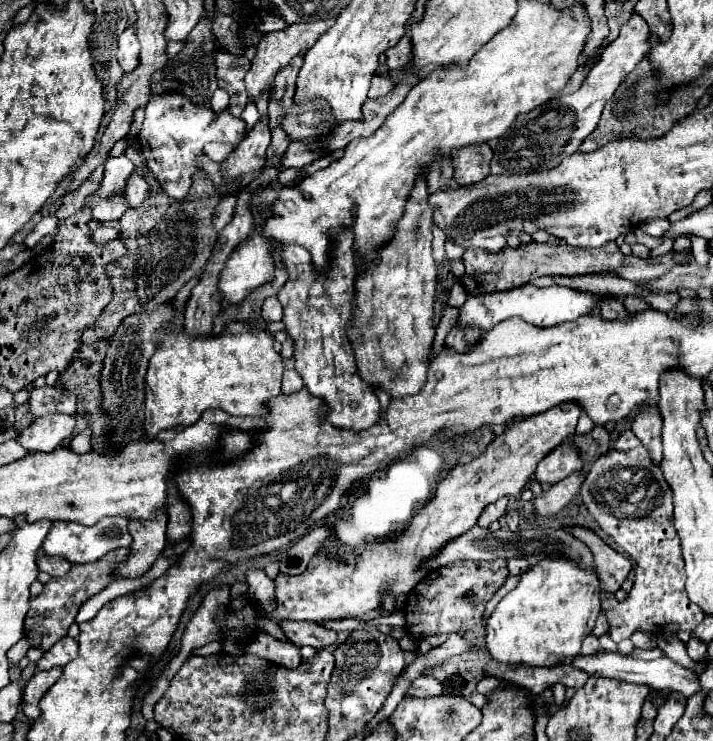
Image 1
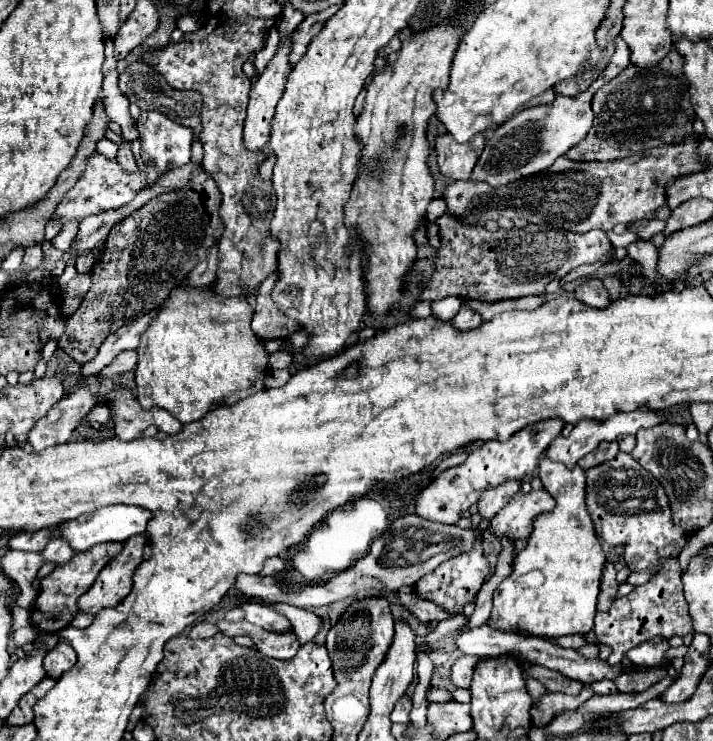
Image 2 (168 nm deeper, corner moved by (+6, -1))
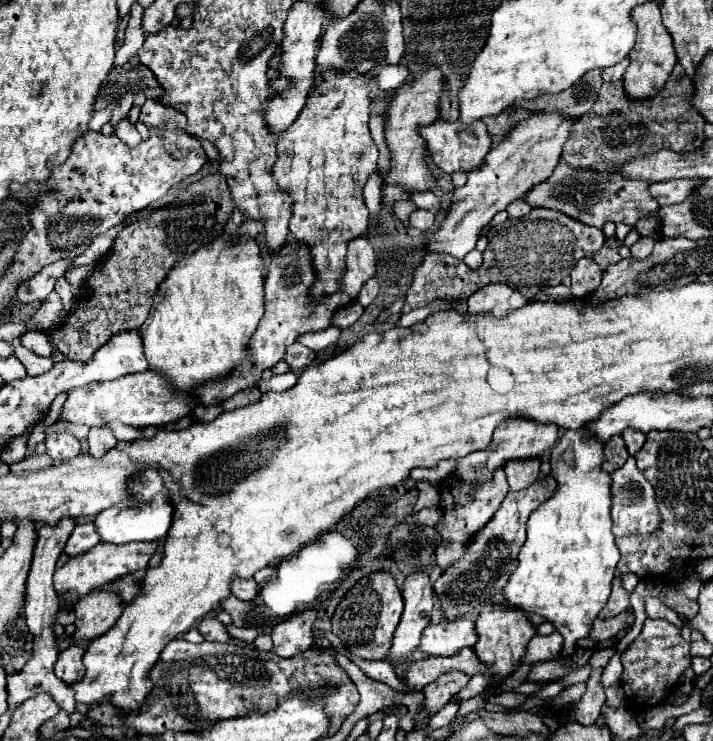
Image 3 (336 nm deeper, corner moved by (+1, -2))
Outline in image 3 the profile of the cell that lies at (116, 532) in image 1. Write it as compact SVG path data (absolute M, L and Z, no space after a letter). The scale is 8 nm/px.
M143 471L135 481L131 481L131 491L135 497L127 503L113 505L95 517L95 531L105 543L131 543L131 541L159 541L167 535L171 525L173 507L167 501L167 491L157 471Z

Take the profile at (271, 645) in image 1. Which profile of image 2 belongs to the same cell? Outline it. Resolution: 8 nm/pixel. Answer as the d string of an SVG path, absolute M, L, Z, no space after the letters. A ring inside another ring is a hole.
M222 620L218 622L218 629L230 638L234 638L238 634L250 636L262 654L266 654L270 658L278 658L278 660L292 658L300 648L300 640L294 632L270 632L270 630L250 624L246 620L236 623ZM234 626L238 626L238 628L234 628Z

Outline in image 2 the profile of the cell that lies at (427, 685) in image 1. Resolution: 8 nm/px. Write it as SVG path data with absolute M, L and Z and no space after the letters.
M406 694L406 696L402 696L402 698L396 702L396 706L394 706L392 714L390 714L390 720L392 720L392 722L400 722L400 724L408 724L408 722L410 722L410 718L408 718L410 710L412 710L412 702L410 702L410 696Z

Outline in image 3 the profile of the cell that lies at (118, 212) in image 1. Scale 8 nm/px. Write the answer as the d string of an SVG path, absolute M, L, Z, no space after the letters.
M59 259L51 265L45 265L37 275L33 275L31 279L23 281L23 285L17 289L19 293L19 301L21 303L35 303L35 301L43 301L55 287L57 277L61 277L67 267L73 263L73 259Z

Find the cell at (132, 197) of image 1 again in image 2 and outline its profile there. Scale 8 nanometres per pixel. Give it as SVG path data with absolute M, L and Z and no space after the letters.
M122 142L118 146L118 156L116 158L118 158L118 162L122 164L124 170L134 170L136 168L136 160L134 160L134 154L130 150L130 142Z

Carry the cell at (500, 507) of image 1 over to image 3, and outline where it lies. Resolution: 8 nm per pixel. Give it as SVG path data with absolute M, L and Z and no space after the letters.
M539 459L507 463L505 473L509 481L509 491L521 491L531 483L535 483L535 479L539 477Z

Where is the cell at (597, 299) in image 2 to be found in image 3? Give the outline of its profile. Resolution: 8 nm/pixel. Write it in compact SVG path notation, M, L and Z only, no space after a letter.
M591 257L581 259L571 271L571 293L573 293L573 297L575 299L587 299L589 291L591 289L595 291L595 287L599 287L601 275L603 275L603 271L599 269L599 265Z

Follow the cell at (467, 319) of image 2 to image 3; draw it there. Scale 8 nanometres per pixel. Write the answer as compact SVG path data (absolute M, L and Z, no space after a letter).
M491 283L479 291L475 291L475 295L471 295L471 299L467 299L467 313L473 315L491 315L495 319L501 319L503 315L509 315L509 311L515 311L519 307L523 307L527 303L527 299L501 283Z

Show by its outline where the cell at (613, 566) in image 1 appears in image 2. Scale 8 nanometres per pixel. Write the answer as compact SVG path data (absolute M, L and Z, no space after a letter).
M606 564L604 576L602 576L602 590L598 596L598 612L606 612L610 604L616 600L618 594L618 580L616 580L616 568L614 564Z

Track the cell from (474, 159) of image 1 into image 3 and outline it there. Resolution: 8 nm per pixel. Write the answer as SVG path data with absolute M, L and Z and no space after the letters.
M435 121L421 129L421 137L425 139L435 165L443 173L449 173L449 175L457 173L457 171L473 171L475 167L481 167L483 159L487 157L487 153L491 149L491 137L489 137L483 121L475 121L471 127L465 127L459 121L455 121L455 123Z

